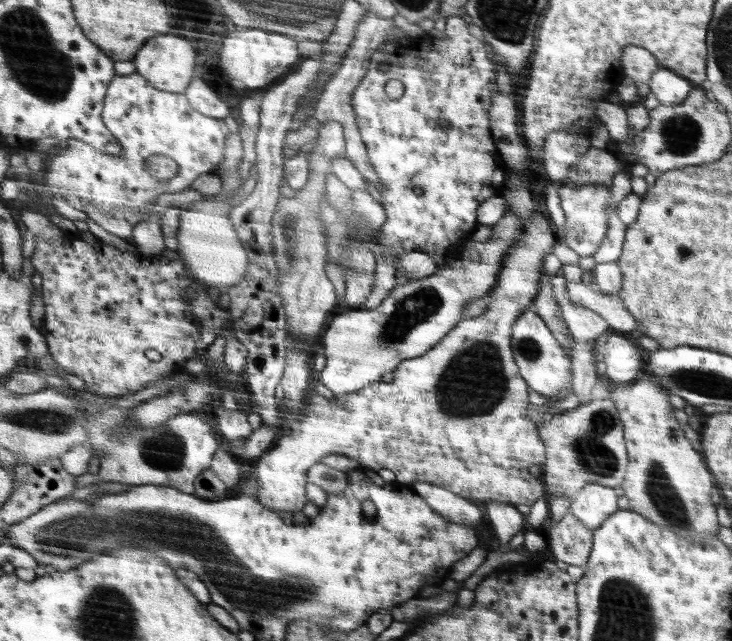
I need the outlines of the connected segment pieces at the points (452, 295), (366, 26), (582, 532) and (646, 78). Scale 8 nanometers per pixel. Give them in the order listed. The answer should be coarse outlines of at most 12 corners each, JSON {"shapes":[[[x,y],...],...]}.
{"shapes":[[[525,232],[490,240],[396,284],[378,308],[338,312],[314,375],[334,395],[428,353],[488,296]],[[366,10],[340,68],[314,108],[318,122],[344,128],[346,158],[379,192],[356,126],[352,93],[370,57],[406,32]],[[570,512],[545,532],[557,560],[584,567],[593,532]],[[641,46],[623,49],[624,74],[648,84],[661,68]]]}

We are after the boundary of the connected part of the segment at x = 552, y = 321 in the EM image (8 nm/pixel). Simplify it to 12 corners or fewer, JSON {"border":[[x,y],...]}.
{"border":[[543,275],[531,309],[542,318],[570,354],[574,339],[554,292]]}

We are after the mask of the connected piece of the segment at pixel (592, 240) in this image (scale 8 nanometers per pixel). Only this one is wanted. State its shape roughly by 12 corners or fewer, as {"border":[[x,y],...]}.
{"border":[[610,187],[558,189],[558,240],[593,256],[608,232]]}

